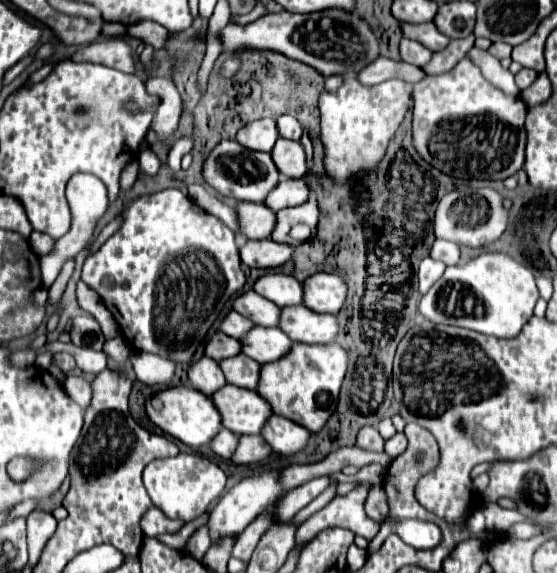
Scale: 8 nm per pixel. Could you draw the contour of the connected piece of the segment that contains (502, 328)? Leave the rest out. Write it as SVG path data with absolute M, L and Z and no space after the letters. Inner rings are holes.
M482 253L466 265L454 265L432 285L420 301L420 313L432 323L466 327L484 335L502 339L516 337L522 325L532 317L538 301L538 289L530 269L504 253ZM476 301L482 303L482 313L476 313Z

